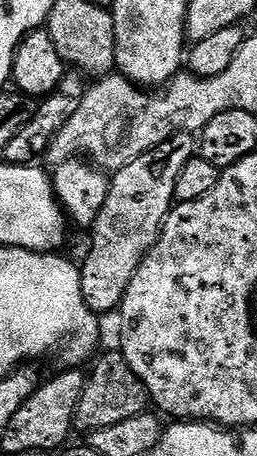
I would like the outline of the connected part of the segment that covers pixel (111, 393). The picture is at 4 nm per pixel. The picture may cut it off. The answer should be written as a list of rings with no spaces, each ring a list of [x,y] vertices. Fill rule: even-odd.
[[[119,351],[103,353],[92,362],[93,370],[88,370],[85,386],[79,395],[77,409],[73,412],[74,430],[92,431],[111,427],[114,423],[123,423],[123,419],[131,419],[135,415],[146,412],[145,384],[138,379],[135,371],[131,371],[131,367],[125,361],[125,356]]]

